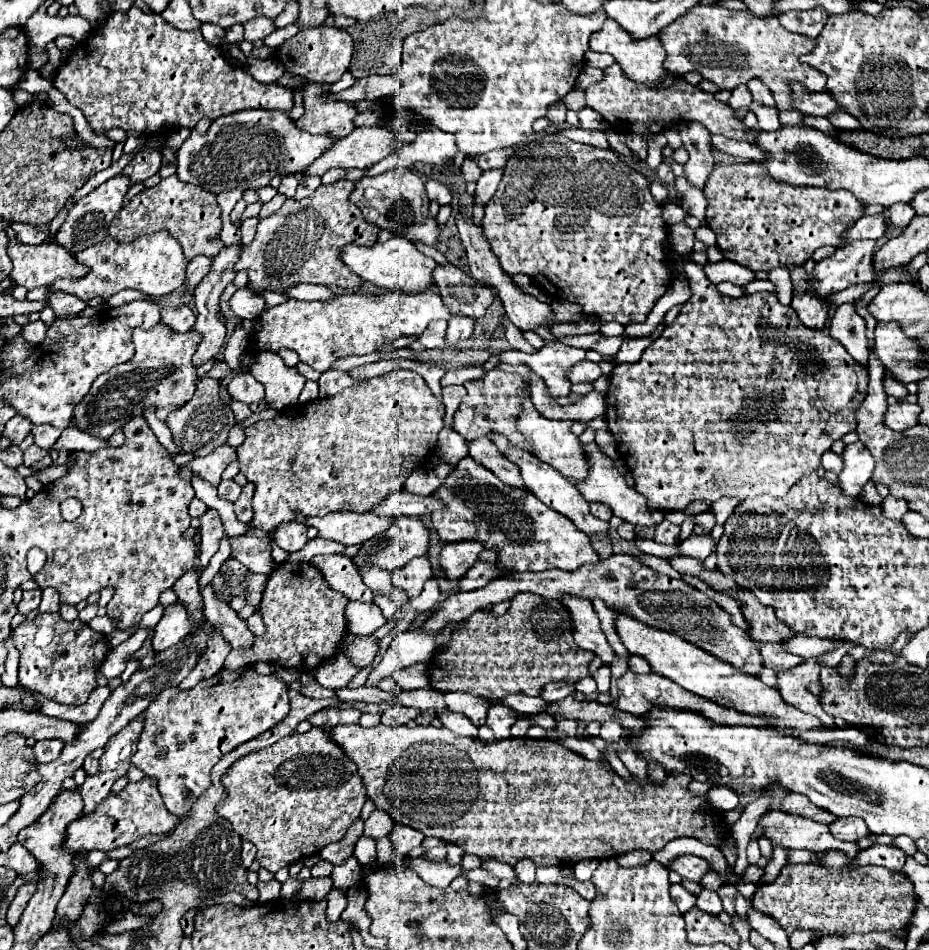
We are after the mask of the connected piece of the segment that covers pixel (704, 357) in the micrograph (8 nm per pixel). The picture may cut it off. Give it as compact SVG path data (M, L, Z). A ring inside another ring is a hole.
M688 257L684 263L692 297L638 363L618 363L612 371L604 417L616 437L618 453L634 477L636 491L648 499L652 509L677 511L692 501L714 503L720 497L746 501L764 493L784 497L796 479L818 471L822 453L836 439L856 429L854 411L864 399L868 369L854 361L836 339L828 339L820 329L804 327L792 307L778 303L774 293L732 299L716 291L702 273L702 265L688 261ZM828 369L846 369L846 383L844 375L842 383L822 383L832 379Z

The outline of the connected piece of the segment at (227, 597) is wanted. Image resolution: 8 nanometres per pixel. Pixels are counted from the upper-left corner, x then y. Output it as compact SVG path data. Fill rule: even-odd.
M232 557L226 559L210 583L216 599L230 603L232 597L246 597L248 589L244 583L250 573L252 571L246 565L242 565L238 559L232 559Z

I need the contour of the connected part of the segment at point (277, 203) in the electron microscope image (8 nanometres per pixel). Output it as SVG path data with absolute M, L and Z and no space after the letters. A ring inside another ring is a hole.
M276 195L272 201L264 203L264 205L262 205L262 211L260 211L260 219L270 217L278 207L282 207L282 203L284 203L284 201L286 201L286 197L284 197L284 195Z

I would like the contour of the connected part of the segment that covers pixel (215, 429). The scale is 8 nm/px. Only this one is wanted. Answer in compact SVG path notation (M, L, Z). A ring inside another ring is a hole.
M208 377L200 379L194 397L184 407L168 413L166 425L170 427L174 443L178 445L180 453L192 453L194 457L204 457L212 453L216 447L226 443L228 431L232 429L236 419L232 409L226 403L222 403L218 389L220 389L220 383L216 379L208 379Z

